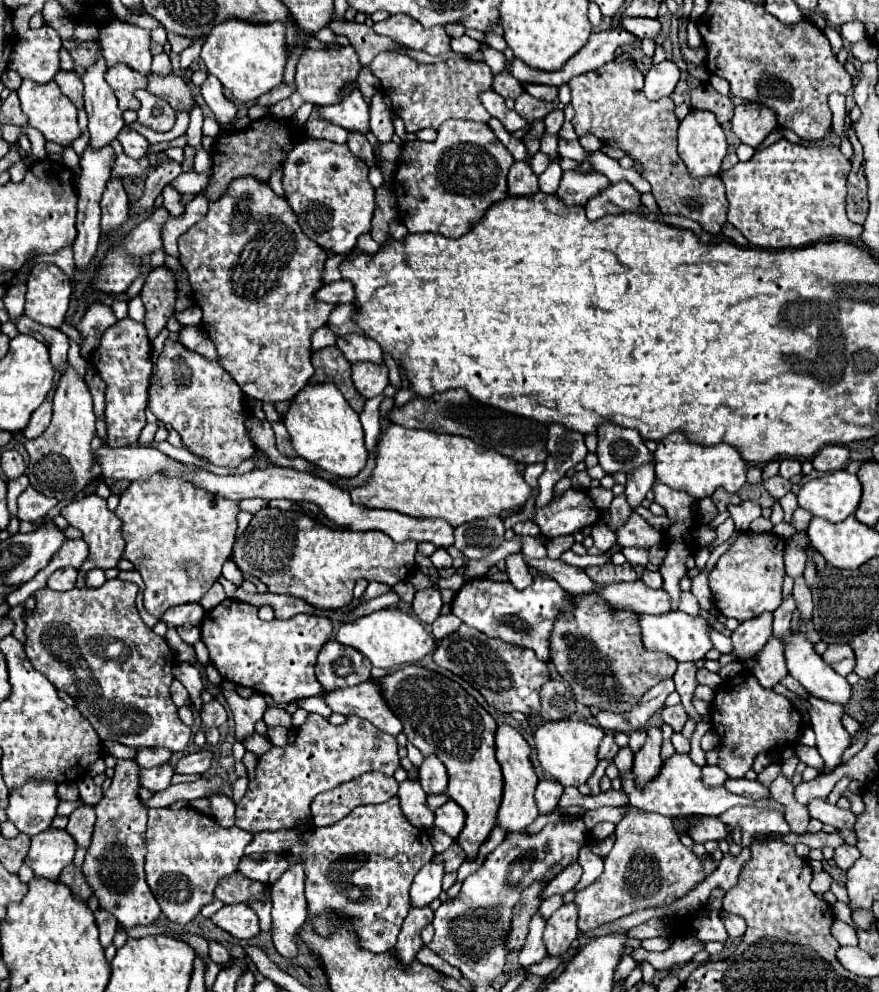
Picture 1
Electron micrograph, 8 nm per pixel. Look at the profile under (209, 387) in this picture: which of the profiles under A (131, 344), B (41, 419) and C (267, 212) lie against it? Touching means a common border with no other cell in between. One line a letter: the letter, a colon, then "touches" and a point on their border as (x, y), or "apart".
A: touches (147, 392)
B: apart
C: touches (231, 376)

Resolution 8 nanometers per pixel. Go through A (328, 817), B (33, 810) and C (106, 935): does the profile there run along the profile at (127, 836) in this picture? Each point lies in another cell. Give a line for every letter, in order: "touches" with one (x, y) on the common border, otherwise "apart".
A: apart
B: apart
C: touches (111, 914)

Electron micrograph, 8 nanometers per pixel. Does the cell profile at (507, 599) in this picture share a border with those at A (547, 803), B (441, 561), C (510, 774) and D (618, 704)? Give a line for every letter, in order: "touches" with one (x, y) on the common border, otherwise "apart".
A: apart
B: apart
C: apart
D: touches (554, 626)

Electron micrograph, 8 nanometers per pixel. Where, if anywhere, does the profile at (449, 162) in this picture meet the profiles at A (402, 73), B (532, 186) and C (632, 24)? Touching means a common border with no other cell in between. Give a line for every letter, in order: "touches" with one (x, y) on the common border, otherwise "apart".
A: touches (461, 119)
B: touches (506, 178)
C: apart

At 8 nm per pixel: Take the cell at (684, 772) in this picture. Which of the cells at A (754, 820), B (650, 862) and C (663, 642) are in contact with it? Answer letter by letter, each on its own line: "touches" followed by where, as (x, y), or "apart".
A: touches (750, 806)
B: touches (650, 811)
C: apart

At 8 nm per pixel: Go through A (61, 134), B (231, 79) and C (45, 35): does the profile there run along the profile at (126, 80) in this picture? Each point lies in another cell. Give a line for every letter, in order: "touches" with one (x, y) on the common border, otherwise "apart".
A: apart
B: apart
C: apart

